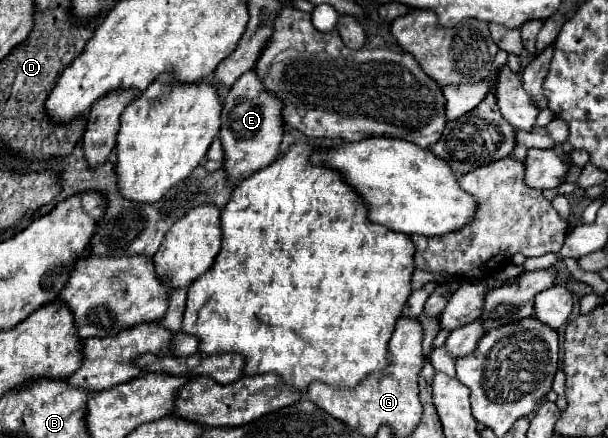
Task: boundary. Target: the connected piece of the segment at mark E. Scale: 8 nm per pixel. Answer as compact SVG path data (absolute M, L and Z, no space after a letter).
M254 71L244 73L228 91L222 109L222 127L220 141L224 145L224 165L226 181L236 185L242 177L250 177L258 169L268 167L268 163L276 161L278 147L282 143L282 117L280 117L280 101L276 101L264 85L258 81Z

